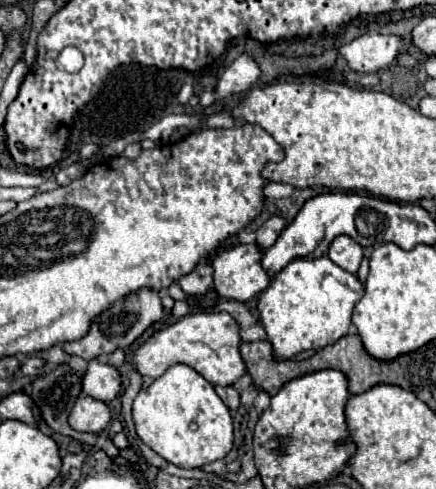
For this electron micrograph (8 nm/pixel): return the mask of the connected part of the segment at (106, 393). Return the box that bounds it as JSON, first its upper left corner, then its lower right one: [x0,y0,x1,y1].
[83,360,121,402]

